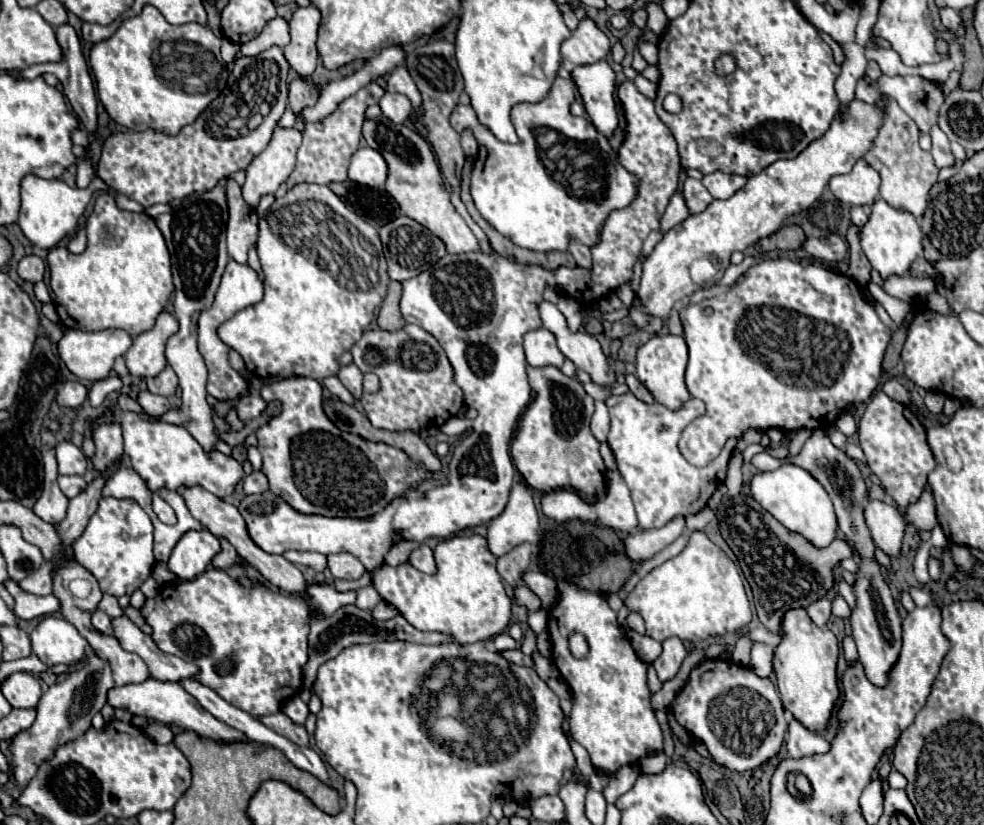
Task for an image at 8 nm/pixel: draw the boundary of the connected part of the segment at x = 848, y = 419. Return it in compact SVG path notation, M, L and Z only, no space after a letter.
M849 413L839 415L839 419L835 421L835 425L837 425L847 437L851 437L851 435L857 431L857 423L855 423L855 419L853 419Z

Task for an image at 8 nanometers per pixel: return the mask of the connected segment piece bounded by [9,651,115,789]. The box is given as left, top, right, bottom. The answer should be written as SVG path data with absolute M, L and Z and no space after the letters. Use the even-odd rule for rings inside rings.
M93 651L87 653L87 665L81 671L73 671L67 675L65 681L51 685L39 699L37 703L37 719L35 723L17 733L11 739L9 751L11 751L11 767L13 767L13 777L17 785L23 789L31 781L31 775L39 771L39 763L43 759L51 759L55 755L55 747L59 743L71 743L71 739L79 739L83 731L91 729L91 719L101 711L107 699L107 691L115 685L111 677L111 669L107 661L99 659Z

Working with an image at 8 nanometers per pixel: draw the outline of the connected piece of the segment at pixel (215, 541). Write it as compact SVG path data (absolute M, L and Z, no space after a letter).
M203 527L203 531L187 531L175 545L169 559L169 571L179 579L193 579L201 575L211 559L221 551L221 541Z

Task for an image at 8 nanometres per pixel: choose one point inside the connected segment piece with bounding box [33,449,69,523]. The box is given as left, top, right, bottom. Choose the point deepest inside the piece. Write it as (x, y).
(52, 505)

